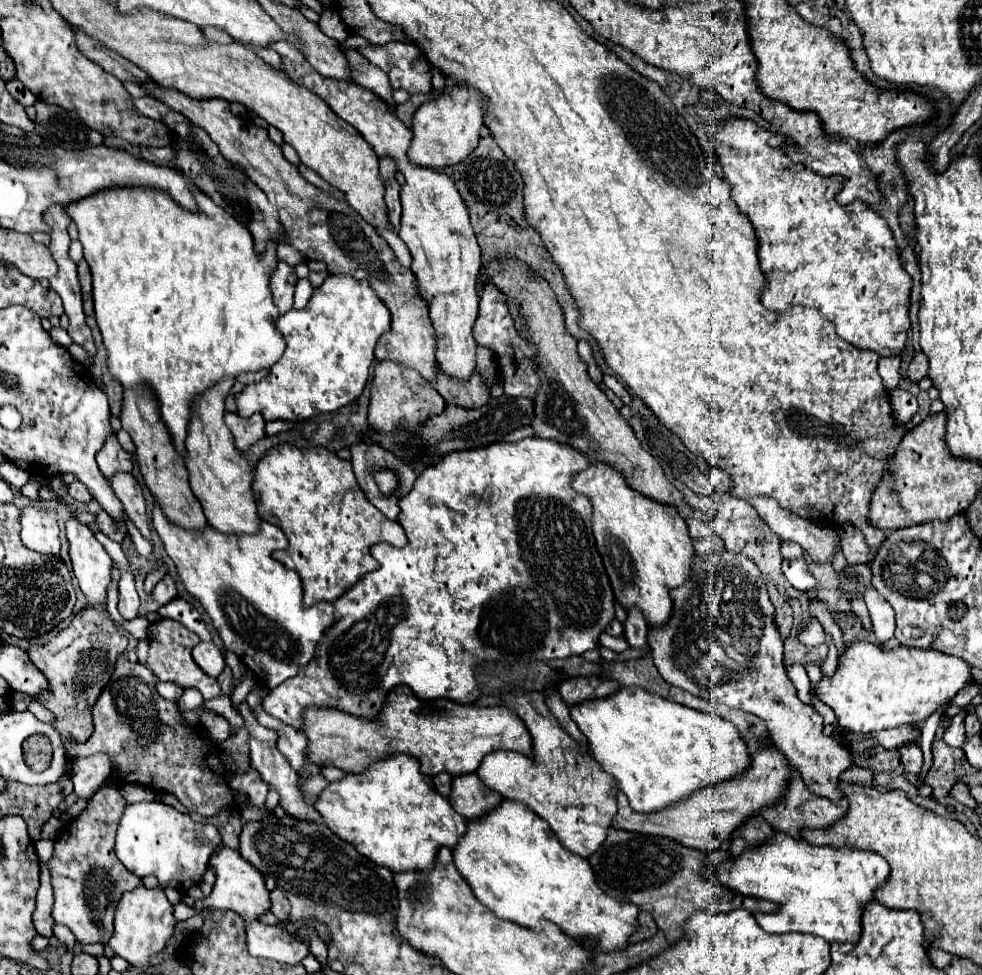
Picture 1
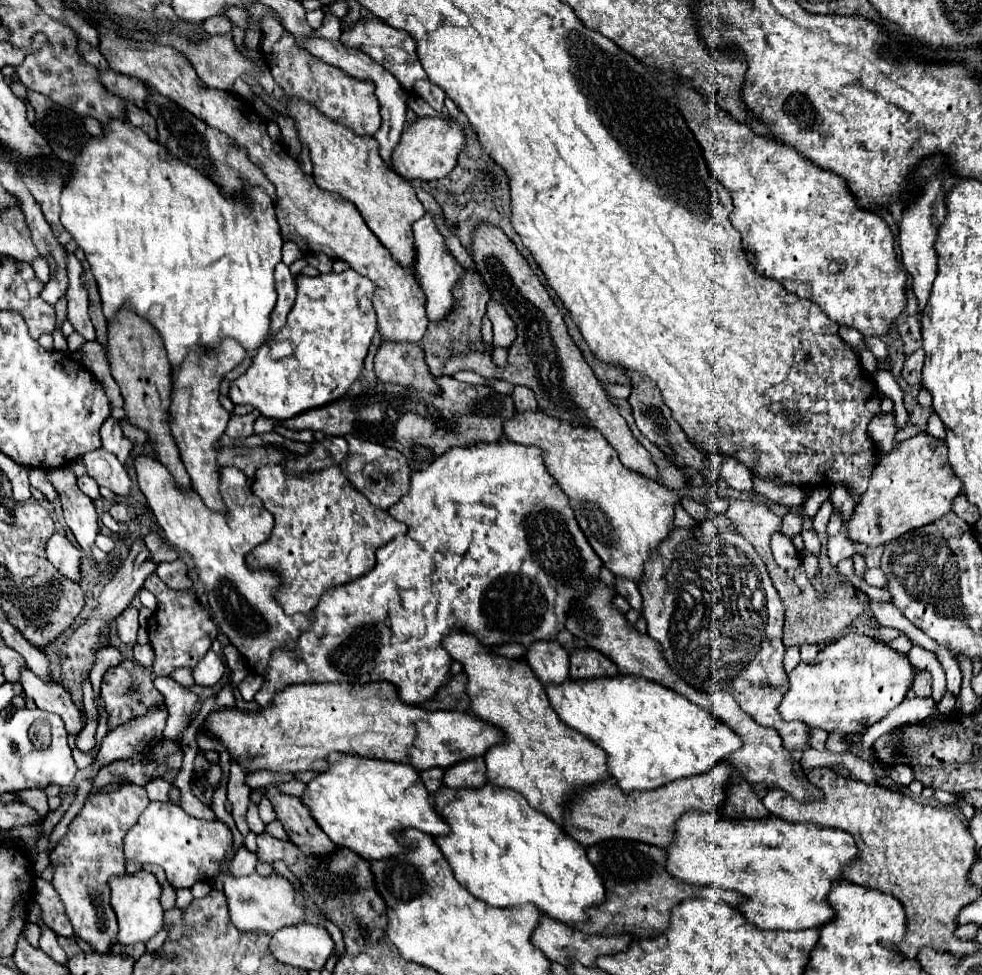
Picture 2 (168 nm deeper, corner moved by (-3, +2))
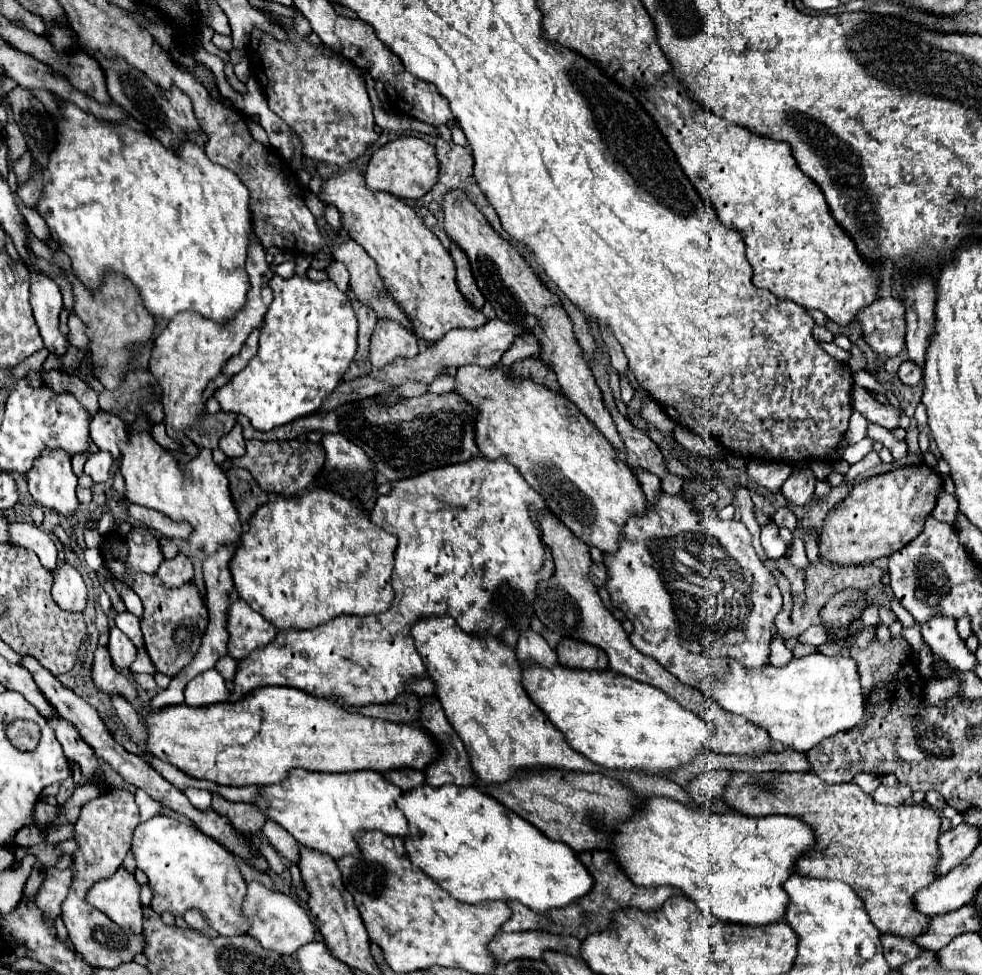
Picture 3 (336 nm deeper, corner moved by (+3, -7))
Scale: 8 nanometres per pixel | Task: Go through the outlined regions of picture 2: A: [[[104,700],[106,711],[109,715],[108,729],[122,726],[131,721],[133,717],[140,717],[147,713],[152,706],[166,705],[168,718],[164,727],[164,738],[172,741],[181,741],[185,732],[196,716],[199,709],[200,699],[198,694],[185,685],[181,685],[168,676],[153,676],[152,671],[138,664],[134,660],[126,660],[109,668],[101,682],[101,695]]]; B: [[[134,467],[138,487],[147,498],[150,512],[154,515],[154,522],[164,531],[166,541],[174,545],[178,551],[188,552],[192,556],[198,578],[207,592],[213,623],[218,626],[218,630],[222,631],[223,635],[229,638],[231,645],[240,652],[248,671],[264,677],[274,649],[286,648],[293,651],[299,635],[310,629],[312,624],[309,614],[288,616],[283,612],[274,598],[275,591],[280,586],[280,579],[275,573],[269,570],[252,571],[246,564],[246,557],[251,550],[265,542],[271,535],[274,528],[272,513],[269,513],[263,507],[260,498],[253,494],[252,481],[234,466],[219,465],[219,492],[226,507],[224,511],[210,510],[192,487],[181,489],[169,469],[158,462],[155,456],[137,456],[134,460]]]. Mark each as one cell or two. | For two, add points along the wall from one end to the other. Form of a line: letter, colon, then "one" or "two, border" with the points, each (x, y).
A: two, border (153, 676), (152, 683), (162, 695), (165, 703)
B: one

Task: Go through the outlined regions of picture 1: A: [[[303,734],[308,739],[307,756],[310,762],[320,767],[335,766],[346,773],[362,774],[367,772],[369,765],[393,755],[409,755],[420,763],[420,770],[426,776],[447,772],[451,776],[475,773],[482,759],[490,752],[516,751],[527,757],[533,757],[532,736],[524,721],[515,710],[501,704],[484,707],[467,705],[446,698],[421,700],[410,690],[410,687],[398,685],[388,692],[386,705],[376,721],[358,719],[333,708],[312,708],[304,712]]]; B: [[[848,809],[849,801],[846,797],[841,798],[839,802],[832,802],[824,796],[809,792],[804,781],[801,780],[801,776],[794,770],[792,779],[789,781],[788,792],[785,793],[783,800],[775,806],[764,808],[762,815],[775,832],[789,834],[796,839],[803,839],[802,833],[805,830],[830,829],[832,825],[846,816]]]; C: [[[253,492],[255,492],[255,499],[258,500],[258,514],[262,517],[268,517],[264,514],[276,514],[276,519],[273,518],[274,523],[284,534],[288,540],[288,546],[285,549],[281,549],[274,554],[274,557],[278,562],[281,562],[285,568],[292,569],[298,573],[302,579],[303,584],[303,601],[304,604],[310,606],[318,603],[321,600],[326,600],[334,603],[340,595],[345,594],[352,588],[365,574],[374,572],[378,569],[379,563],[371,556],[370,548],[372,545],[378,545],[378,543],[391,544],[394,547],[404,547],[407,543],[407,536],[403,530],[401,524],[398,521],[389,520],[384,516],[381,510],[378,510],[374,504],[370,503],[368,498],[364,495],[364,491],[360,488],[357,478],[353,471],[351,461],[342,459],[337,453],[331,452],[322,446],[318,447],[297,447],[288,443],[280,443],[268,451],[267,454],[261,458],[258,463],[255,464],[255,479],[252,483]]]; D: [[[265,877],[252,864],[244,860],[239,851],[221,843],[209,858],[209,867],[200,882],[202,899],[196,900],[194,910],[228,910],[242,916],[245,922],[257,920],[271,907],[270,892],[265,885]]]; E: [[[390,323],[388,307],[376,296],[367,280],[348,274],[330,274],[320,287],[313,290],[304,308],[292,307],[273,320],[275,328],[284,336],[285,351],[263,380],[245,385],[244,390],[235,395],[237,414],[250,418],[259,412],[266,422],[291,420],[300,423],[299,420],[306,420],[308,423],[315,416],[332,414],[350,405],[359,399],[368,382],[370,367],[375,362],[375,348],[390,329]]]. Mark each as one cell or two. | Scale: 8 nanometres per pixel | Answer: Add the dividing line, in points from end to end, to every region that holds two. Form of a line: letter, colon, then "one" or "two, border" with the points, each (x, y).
A: one
B: one
C: one
D: two, border (209, 866), (213, 872), (214, 881), (211, 892), (203, 897)
E: one

